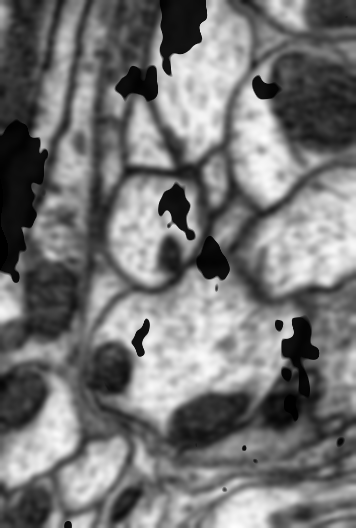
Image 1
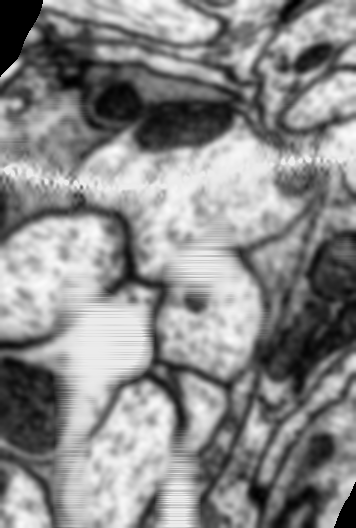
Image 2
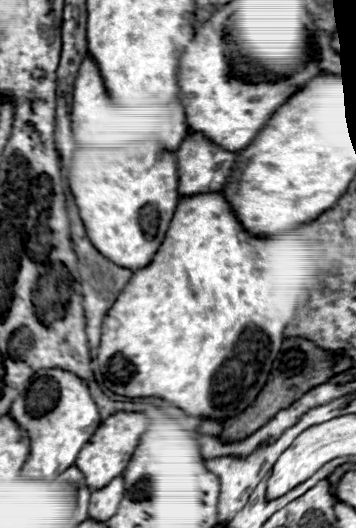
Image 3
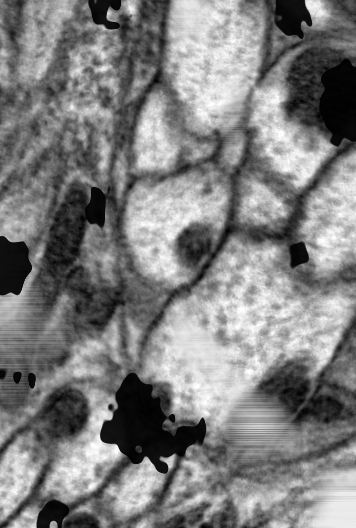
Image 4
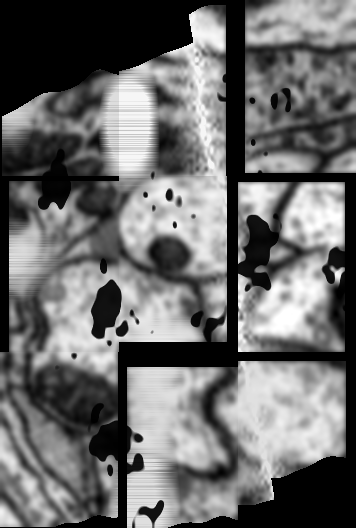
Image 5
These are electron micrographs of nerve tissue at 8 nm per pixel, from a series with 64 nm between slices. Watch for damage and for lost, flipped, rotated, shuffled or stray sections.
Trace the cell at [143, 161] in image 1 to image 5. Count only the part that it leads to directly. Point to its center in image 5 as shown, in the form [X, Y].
[256, 189]

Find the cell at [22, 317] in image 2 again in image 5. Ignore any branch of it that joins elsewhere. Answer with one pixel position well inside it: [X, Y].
[300, 409]

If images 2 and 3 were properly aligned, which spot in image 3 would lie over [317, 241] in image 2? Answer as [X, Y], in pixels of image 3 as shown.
[72, 320]

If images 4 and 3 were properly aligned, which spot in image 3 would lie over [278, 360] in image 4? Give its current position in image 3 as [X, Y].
[244, 307]

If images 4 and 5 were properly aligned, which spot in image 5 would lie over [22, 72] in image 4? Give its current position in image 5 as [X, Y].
[267, 15]

